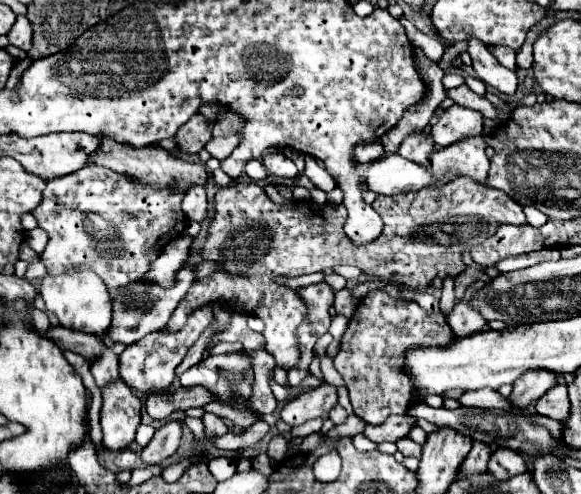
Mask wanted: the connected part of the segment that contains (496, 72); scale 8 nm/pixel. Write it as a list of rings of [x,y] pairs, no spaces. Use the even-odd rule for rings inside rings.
[[[468,39],[468,53],[472,57],[476,77],[480,77],[484,83],[492,85],[504,95],[514,95],[518,91],[518,75],[512,69],[500,65],[498,59],[488,51],[488,47],[482,45],[482,41]]]

